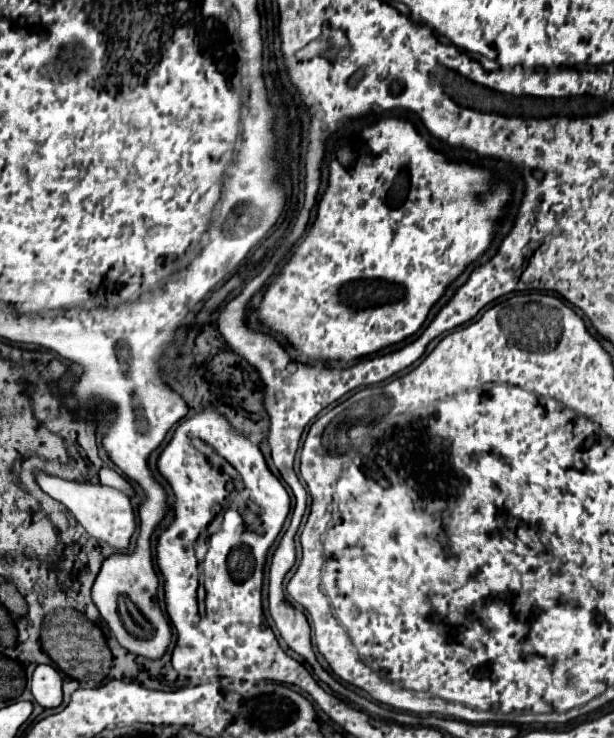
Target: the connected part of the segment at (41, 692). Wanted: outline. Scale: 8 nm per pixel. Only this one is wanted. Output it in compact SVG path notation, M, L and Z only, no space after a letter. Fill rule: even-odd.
M39 664L35 668L33 680L31 680L31 692L43 708L55 708L63 702L61 680L63 680L61 672L55 666Z

